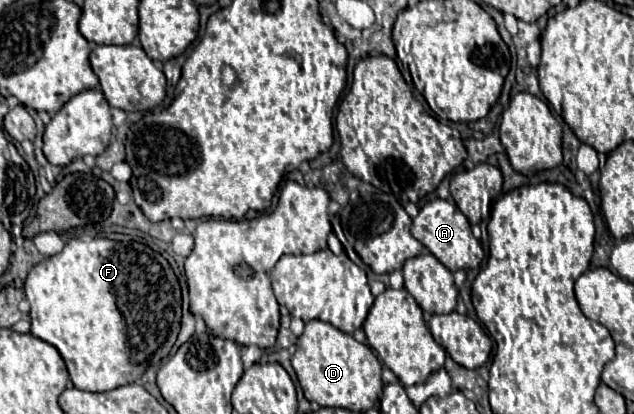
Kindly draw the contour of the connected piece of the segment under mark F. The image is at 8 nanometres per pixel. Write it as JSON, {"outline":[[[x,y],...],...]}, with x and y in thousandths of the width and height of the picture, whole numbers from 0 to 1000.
{"outline":[[[110,577],[91,616],[76,621],[44,659],[41,722],[47,732],[50,809],[95,848],[117,935],[132,944],[174,944],[215,925],[237,882],[265,862],[284,800],[287,713],[281,674],[252,611],[215,582]]]}

